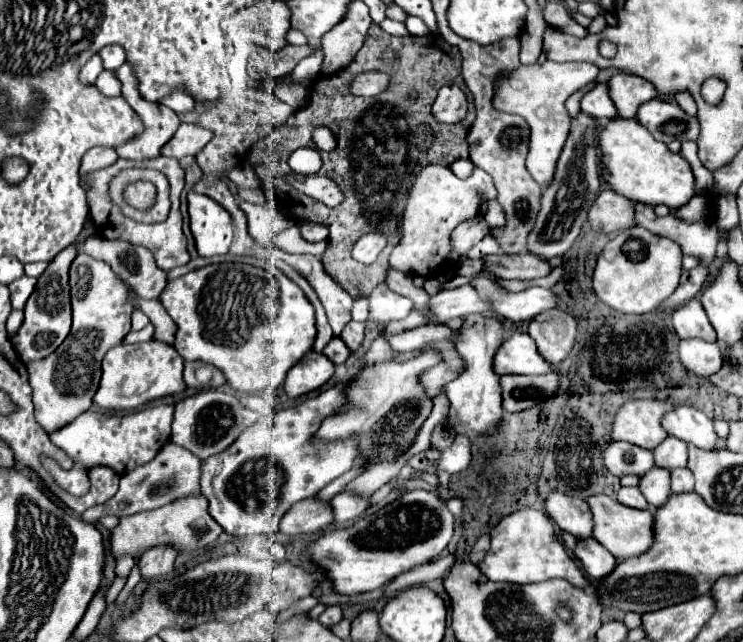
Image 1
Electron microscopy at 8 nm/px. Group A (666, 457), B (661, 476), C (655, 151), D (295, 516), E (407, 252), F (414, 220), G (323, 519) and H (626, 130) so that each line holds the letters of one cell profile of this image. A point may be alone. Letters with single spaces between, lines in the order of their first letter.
A
B
C H
D G
E F

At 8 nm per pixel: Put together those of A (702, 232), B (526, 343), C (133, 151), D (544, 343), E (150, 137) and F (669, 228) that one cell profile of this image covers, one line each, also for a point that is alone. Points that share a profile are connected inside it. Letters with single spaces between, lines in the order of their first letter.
A F
B
C E
D

